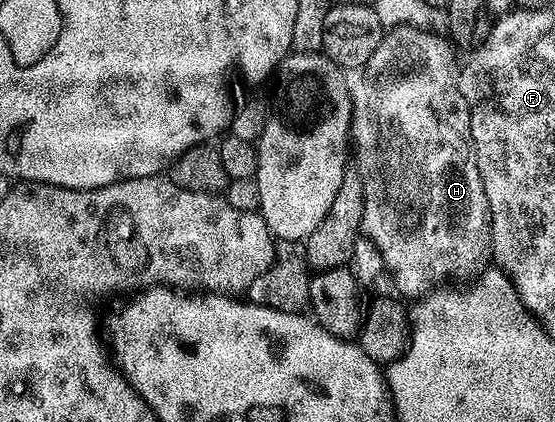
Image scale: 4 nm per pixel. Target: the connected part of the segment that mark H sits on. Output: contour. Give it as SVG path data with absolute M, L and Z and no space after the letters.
M399 26L387 29L382 35L376 52L372 52L372 56L357 75L357 78L359 77L358 83L353 83L350 91L350 100L354 104L354 115L350 117L352 150L353 153L354 150L358 153L358 162L362 165L360 182L364 187L364 197L366 199L362 209L361 233L369 239L374 249L381 254L385 273L388 278L394 281L395 288L399 290L397 293L403 299L410 298L409 300L425 298L430 291L439 289L443 284L449 283L446 282L449 278L473 279L492 258L490 209L488 208L488 196L484 196L484 184L480 180L480 168L474 151L474 141L470 131L470 109L458 87L456 62L454 66L455 47L449 41L447 42L440 35L433 34L430 28Z

